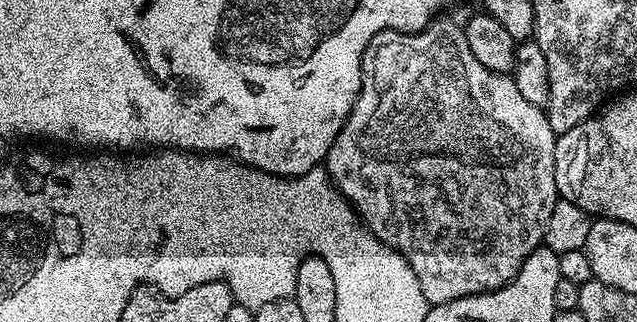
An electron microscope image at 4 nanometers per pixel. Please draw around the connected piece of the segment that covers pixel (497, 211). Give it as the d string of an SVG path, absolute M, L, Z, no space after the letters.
M446 17L435 18L424 31L384 31L380 36L381 42L366 48L362 58L362 87L350 116L344 121L336 141L332 141L324 160L326 174L350 206L357 210L367 229L382 243L396 248L408 265L412 265L412 273L416 273L416 281L420 281L420 289L424 289L424 297L430 305L447 303L465 295L498 291L505 283L511 283L528 255L543 246L548 217L552 217L552 209L560 198L556 185L556 136L546 120L545 110L524 101L509 74L498 75L484 69L468 49L465 30L459 24L457 27L442 18Z

